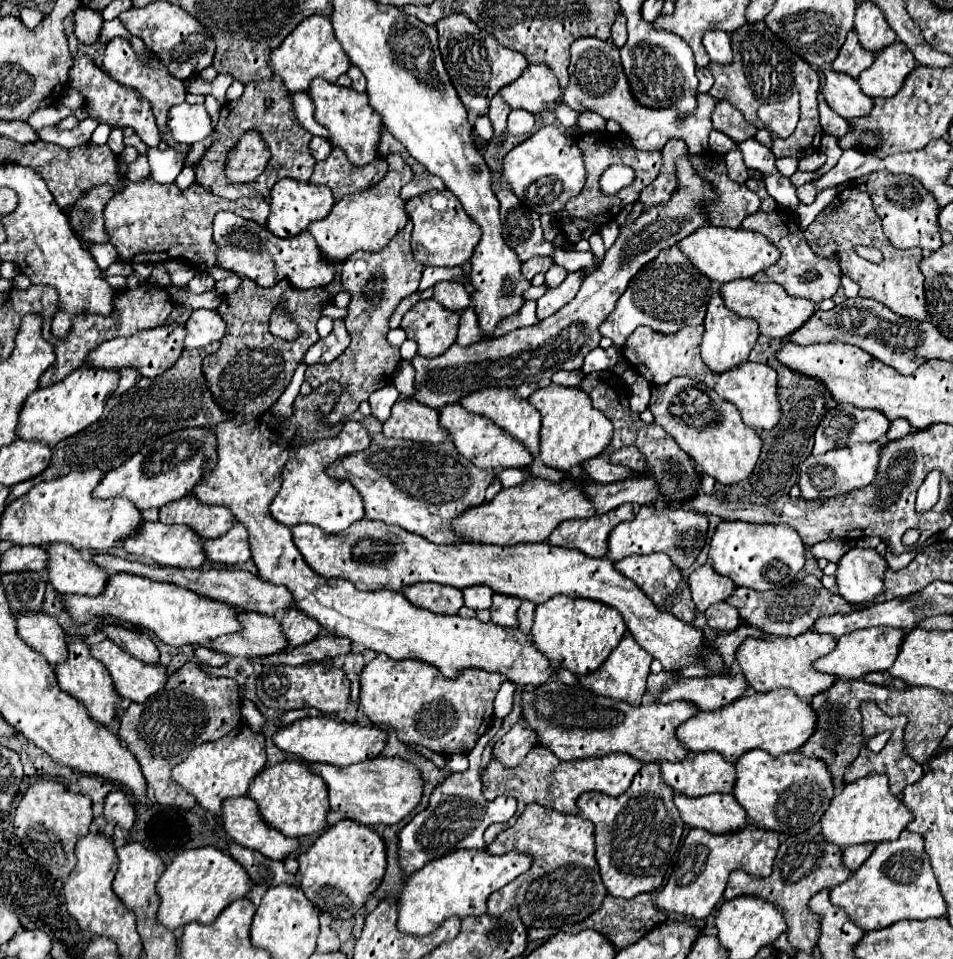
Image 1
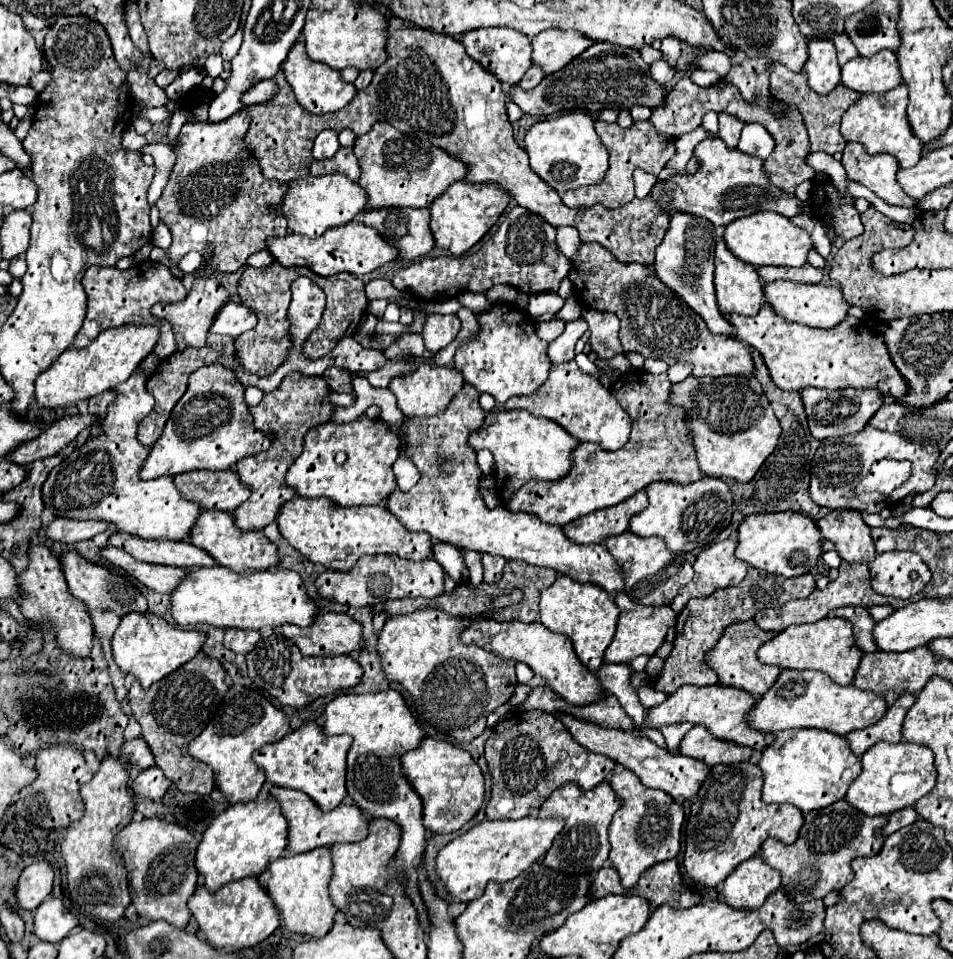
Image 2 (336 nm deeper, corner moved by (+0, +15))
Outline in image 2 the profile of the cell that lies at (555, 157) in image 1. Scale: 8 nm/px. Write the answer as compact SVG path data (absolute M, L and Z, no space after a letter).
M563 114L563 116L541 120L541 122L533 124L525 136L525 150L529 154L533 172L559 194L579 188L579 186L599 184L607 172L607 148L601 144L601 140L593 128L593 118L587 114Z

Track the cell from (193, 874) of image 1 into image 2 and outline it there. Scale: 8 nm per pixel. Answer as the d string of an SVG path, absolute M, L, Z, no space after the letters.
M273 798L253 800L247 804L229 806L203 832L195 852L195 868L209 892L219 890L227 882L259 876L273 860L277 860L287 846L287 822Z

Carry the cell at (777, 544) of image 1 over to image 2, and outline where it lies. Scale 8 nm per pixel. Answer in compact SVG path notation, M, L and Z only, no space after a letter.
M775 512L775 514L751 514L737 528L735 556L759 570L781 574L785 578L807 574L815 568L821 556L821 532L813 518L799 512Z

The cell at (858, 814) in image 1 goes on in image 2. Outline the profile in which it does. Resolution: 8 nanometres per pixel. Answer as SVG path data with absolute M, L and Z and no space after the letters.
M879 742L861 756L861 764L863 772L849 786L845 800L853 804L853 808L861 810L865 816L887 816L891 812L913 806L919 798L927 796L933 790L937 778L933 752L925 746L909 742Z

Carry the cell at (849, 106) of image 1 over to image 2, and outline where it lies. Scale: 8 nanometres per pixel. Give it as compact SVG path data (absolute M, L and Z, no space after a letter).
M831 40L809 42L809 60L805 62L805 72L809 86L821 96L829 94L837 84L841 84L841 66Z

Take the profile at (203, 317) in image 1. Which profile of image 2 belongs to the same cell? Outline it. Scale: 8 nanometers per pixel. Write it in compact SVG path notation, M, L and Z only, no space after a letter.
M225 302L221 306L221 310L217 312L209 330L215 334L235 338L235 336L251 330L255 324L257 324L257 316L247 306L235 304L235 302Z

